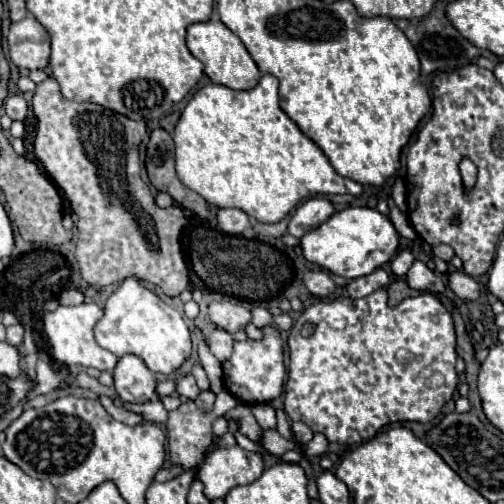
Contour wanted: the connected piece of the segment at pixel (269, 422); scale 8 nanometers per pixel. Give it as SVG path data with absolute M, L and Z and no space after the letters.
M254 403L250 405L250 411L262 429L276 429L276 415L270 403Z

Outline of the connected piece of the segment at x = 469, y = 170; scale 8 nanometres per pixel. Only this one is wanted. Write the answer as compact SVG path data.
M462 157L462 161L460 161L460 173L462 173L464 185L472 187L474 181L476 181L476 165L468 157Z

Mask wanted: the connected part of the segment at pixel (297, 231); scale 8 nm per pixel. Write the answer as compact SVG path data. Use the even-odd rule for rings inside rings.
M324 197L308 199L292 215L292 219L288 223L288 233L294 237L302 237L304 233L320 227L332 213L334 213L334 207L328 199L324 199Z

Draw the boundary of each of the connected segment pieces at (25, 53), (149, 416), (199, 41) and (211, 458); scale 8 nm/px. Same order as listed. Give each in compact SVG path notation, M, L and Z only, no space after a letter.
M32 15L10 25L8 47L16 67L44 69L50 61L50 35Z
M152 399L144 405L132 405L132 403L124 403L126 409L140 413L144 417L144 421L152 421L156 425L164 425L168 421L168 411L164 409L164 405L158 399Z
M206 21L206 23L194 23L188 27L186 45L194 57L198 57L204 65L204 73L218 85L224 85L228 89L252 89L258 85L262 73L256 67L254 59L242 45L242 41L222 23L222 21Z
M234 445L210 453L198 471L198 479L204 483L204 495L212 501L226 497L226 493L234 487L254 483L262 473L262 455Z

